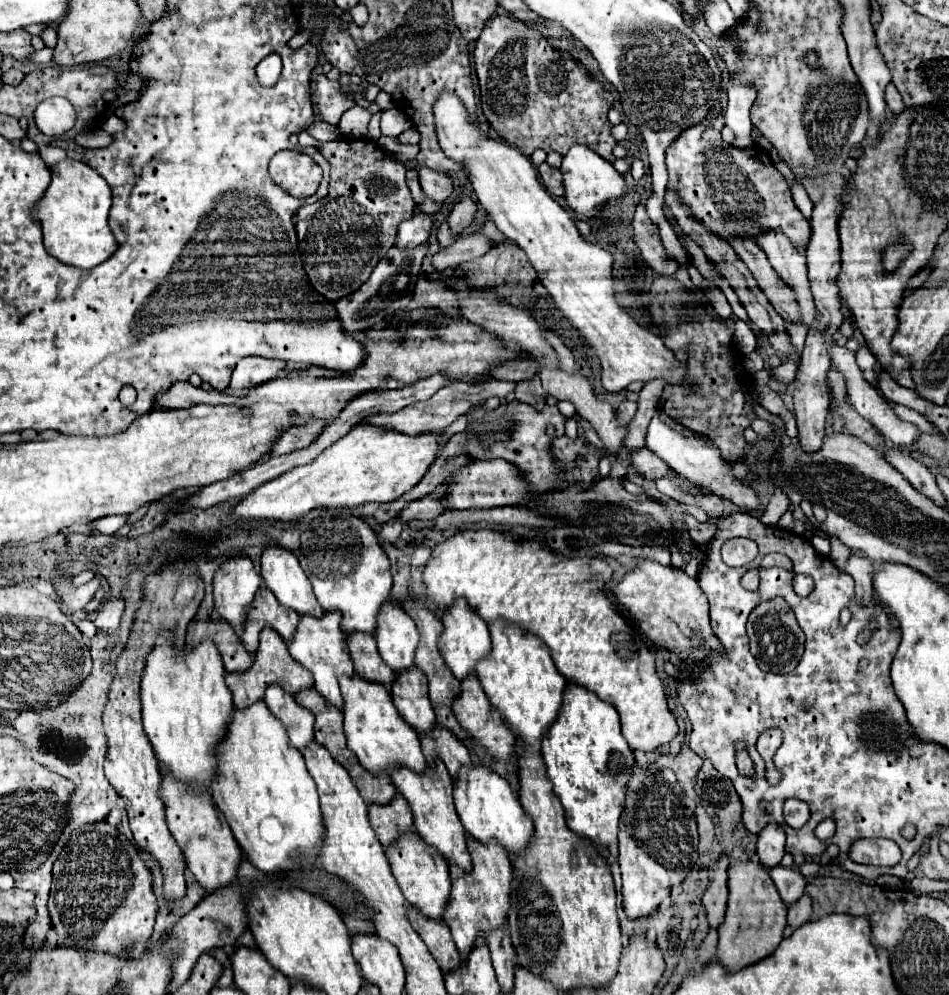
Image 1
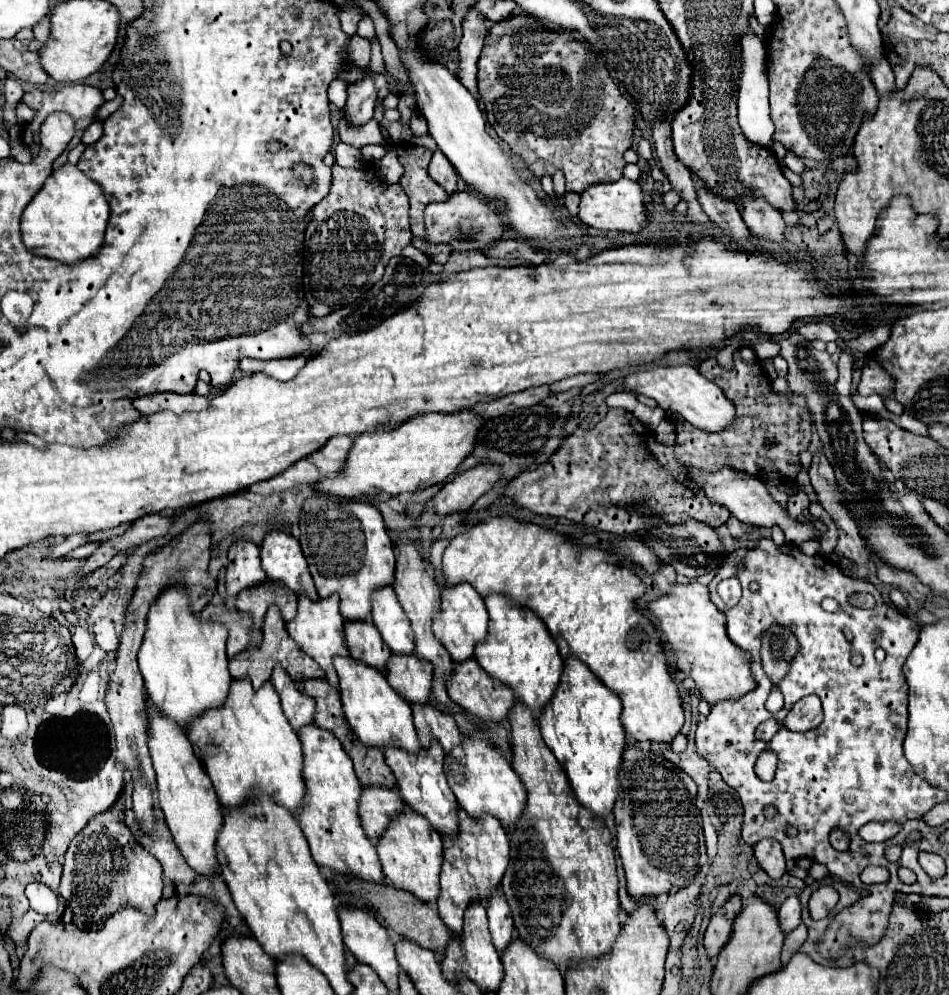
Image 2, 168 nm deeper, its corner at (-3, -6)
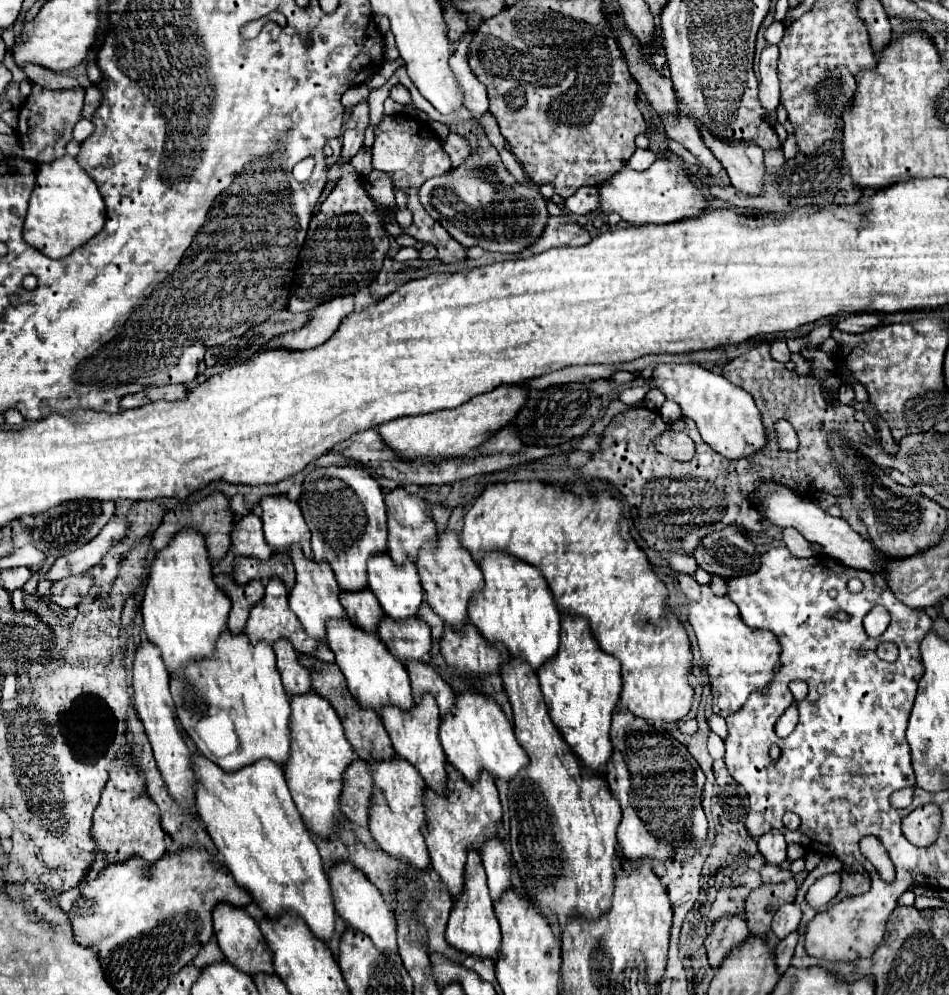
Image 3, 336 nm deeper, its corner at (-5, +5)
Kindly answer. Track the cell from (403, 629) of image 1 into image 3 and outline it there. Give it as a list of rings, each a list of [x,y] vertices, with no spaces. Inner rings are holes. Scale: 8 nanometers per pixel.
[[[387,553],[371,557],[367,563],[369,589],[379,599],[385,615],[409,619],[417,615],[423,599],[423,587],[415,565],[395,565]]]

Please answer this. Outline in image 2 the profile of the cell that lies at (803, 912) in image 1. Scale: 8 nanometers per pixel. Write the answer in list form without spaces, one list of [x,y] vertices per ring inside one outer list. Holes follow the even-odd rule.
[[[799,924],[799,928],[795,928],[793,932],[789,932],[785,936],[785,944],[783,944],[783,954],[781,954],[781,962],[787,964],[789,958],[801,948],[801,944],[805,942],[807,938],[807,926],[805,924]]]

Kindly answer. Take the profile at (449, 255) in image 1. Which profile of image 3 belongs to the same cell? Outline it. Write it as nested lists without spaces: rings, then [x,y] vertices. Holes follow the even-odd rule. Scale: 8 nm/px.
[[[549,217],[549,223],[545,227],[545,233],[539,237],[535,245],[529,247],[531,253],[543,253],[553,247],[565,247],[565,245],[587,245],[591,241],[591,233],[585,231],[577,221],[565,219],[565,217]]]

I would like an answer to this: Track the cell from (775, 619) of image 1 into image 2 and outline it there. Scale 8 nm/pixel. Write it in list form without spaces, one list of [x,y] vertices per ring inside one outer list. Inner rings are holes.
[[[781,624],[769,626],[761,636],[761,664],[773,684],[779,684],[799,652],[797,636]]]

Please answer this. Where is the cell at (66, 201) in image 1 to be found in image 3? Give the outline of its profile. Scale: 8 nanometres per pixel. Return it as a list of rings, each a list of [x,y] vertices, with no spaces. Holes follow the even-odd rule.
[[[63,155],[53,163],[37,167],[37,181],[25,217],[23,237],[29,245],[51,259],[63,259],[85,245],[105,225],[105,203],[95,181],[81,169],[75,157]]]

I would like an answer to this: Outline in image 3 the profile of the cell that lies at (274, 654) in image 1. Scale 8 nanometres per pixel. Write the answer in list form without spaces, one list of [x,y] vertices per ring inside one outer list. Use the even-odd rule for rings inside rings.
[[[273,577],[271,583],[267,583],[263,601],[259,601],[259,605],[255,605],[255,609],[251,609],[251,615],[249,615],[249,621],[247,621],[247,627],[245,627],[245,633],[249,635],[251,643],[257,643],[257,641],[275,643],[277,639],[285,637],[285,639],[289,639],[293,643],[293,647],[299,653],[307,653],[307,655],[313,655],[313,657],[317,657],[321,661],[331,663],[333,661],[333,653],[331,653],[329,645],[327,643],[319,643],[319,641],[307,637],[305,629],[299,623],[299,619],[295,617],[295,613],[291,613],[291,609],[287,605],[287,595],[289,595],[289,589],[283,585],[283,581]]]

